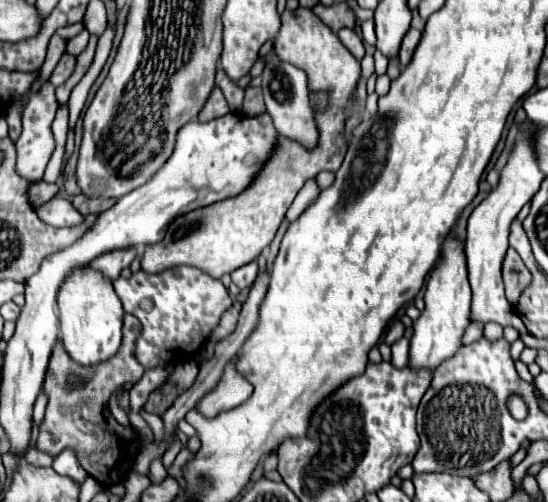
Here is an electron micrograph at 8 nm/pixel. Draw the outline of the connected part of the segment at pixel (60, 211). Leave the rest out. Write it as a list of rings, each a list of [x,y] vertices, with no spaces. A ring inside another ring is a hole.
[[[53,197],[49,203],[39,207],[37,213],[45,223],[53,227],[73,227],[85,221],[85,217],[71,205],[71,201],[61,197]]]

